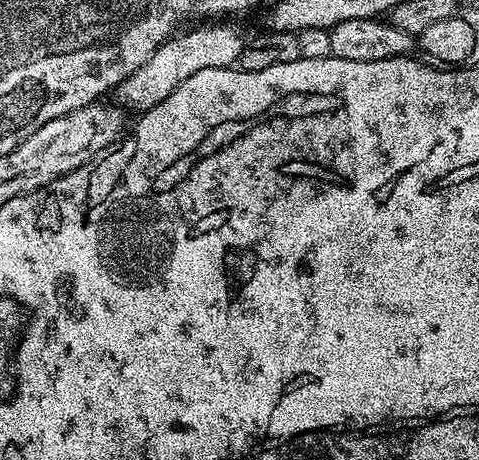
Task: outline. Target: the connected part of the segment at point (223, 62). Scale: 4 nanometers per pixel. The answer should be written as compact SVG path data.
M214 21L209 25L202 25L206 27L198 27L195 31L183 30L164 40L160 49L156 49L156 53L152 53L152 57L148 57L148 61L144 61L144 65L136 69L136 73L124 77L124 81L118 84L117 102L123 108L131 107L134 113L141 113L160 105L164 97L168 97L168 93L184 85L184 81L188 81L192 73L200 73L200 69L234 67L242 52L244 38L230 23L233 22Z

